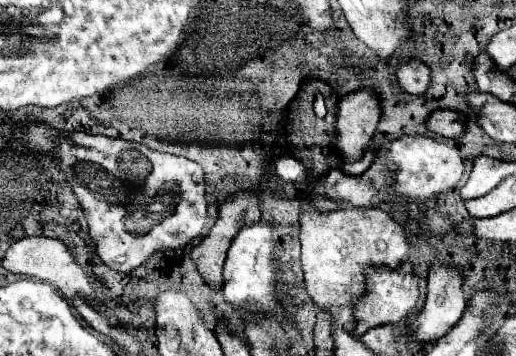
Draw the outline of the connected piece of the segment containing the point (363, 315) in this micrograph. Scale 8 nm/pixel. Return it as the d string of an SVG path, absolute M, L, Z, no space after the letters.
M405 262L397 270L387 266L373 266L365 272L365 292L361 298L353 302L353 316L355 316L355 330L353 336L363 336L369 328L385 326L385 324L399 324L413 314L415 302L419 298L419 278L415 274L405 274Z

